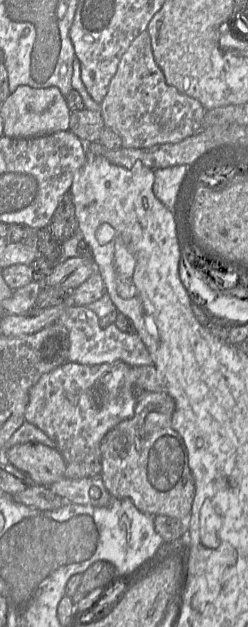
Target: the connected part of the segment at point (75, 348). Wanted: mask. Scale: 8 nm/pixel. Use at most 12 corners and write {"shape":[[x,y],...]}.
{"shape":[[67,306],[68,362],[153,365],[137,334]]}

